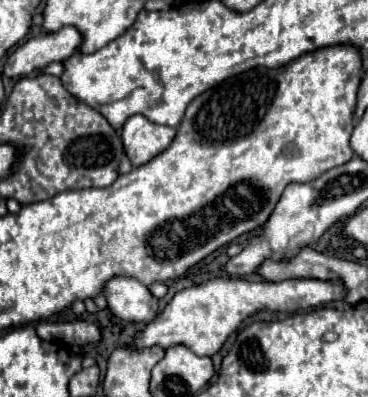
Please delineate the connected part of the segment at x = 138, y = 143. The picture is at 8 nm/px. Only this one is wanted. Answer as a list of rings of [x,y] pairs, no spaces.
[[[135,114],[123,124],[121,138],[131,164],[141,166],[171,144],[175,138],[175,128],[153,124],[145,116]]]

